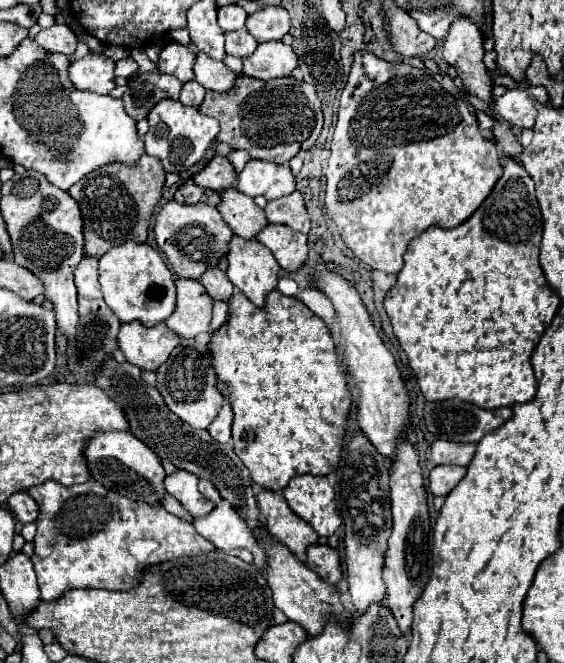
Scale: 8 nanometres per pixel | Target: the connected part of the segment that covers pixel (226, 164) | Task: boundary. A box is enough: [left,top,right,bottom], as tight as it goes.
[194,155,236,191]

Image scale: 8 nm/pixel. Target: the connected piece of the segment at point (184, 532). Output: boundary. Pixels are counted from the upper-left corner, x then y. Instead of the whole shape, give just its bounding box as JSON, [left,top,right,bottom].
[28,481,214,601]

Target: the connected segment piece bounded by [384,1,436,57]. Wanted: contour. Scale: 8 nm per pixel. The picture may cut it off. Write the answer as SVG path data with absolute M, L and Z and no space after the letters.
M394 1L384 3L388 15L388 33L394 51L404 57L424 57L436 47L436 39L418 29L418 23Z

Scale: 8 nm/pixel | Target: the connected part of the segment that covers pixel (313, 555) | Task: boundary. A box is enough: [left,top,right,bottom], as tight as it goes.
[306,545,342,583]

